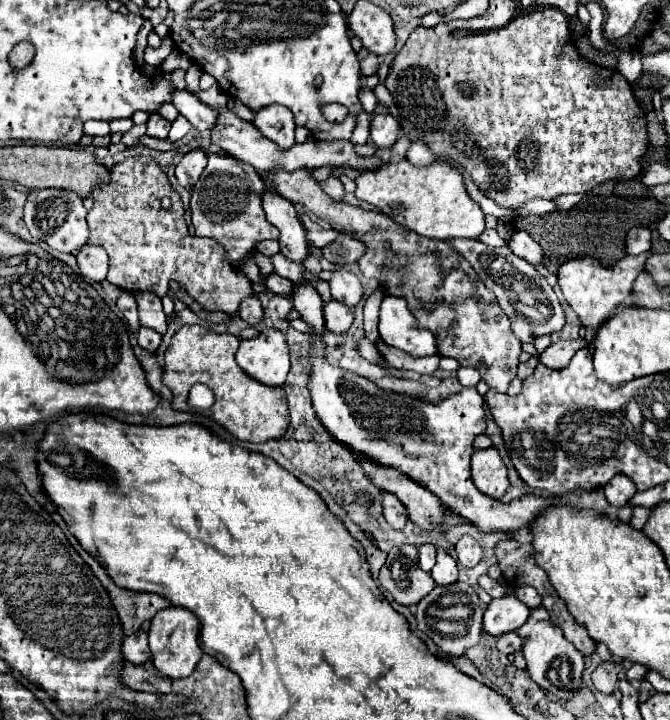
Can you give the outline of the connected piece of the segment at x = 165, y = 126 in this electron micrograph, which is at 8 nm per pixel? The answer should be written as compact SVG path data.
M154 114L154 116L150 116L150 120L146 122L146 134L148 136L154 136L154 138L166 138L168 136L168 132L170 132L170 122L168 120L164 120L160 114Z

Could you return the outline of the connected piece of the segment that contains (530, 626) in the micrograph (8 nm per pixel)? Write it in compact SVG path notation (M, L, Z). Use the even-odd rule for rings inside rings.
M538 606L530 610L528 620L518 630L518 634L524 640L524 658L528 664L528 674L532 680L552 696L560 700L568 700L574 696L578 686L582 684L582 672L584 672L584 656L564 638L562 630L552 622L548 610L544 606Z

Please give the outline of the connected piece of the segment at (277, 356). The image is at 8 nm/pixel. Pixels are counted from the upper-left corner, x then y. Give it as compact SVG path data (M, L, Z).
M268 328L250 340L240 340L236 362L262 384L284 386L290 370L286 336L280 330Z

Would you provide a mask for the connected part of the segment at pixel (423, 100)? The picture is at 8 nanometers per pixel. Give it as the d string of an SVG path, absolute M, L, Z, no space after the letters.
M542 8L532 14L520 12L504 28L490 30L486 34L470 34L464 38L448 38L448 36L438 38L436 26L434 28L418 26L416 32L410 34L410 38L406 40L404 48L396 54L394 62L390 64L390 72L388 72L388 78L384 84L386 84L388 92L392 94L394 104L402 116L404 134L412 140L426 142L432 152L444 154L450 160L458 162L472 176L476 186L488 198L498 202L500 206L518 208L528 198L554 200L554 198L558 198L562 194L570 194L570 192L590 192L594 186L598 186L606 180L628 180L628 178L632 178L632 174L630 174L632 170L642 170L642 156L648 146L645 112L632 96L630 84L616 70L604 70L604 68L594 66L578 56L578 50L570 42L570 30L568 30L566 16L558 8Z

